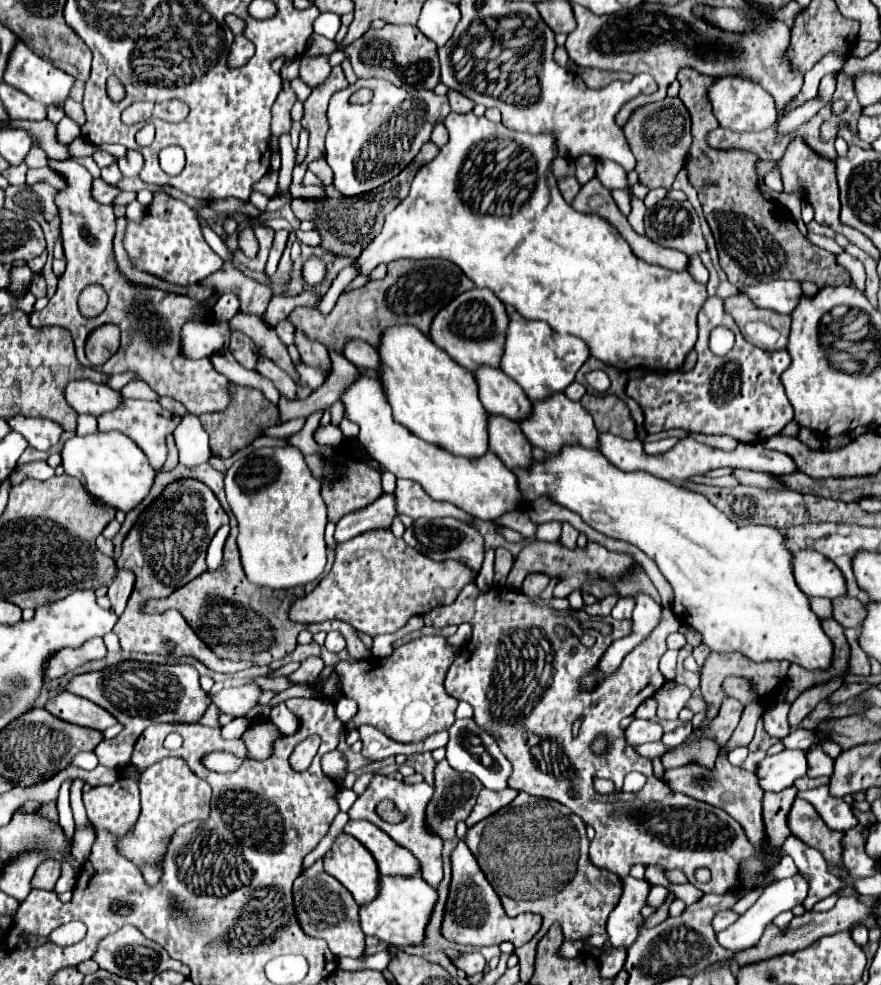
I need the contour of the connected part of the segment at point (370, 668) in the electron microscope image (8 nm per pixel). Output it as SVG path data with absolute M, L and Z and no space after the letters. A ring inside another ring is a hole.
M421 637L399 645L393 655L385 659L339 661L335 671L341 677L343 695L359 705L355 717L351 717L345 727L357 729L361 725L373 725L399 743L419 743L433 733L449 729L455 721L457 699L445 693L443 679L457 651L459 647L449 645L445 637Z

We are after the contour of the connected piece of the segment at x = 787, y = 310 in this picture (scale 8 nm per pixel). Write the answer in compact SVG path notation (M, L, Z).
M771 281L771 283L745 287L741 291L747 293L749 299L757 307L773 309L783 315L791 315L793 307L797 307L797 303L803 295L801 283L797 283L797 281Z

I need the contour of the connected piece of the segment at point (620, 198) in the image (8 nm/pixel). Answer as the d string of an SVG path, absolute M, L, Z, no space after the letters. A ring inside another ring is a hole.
M613 190L611 192L613 199L615 199L615 203L619 205L619 211L623 213L623 215L629 215L629 195L625 190Z

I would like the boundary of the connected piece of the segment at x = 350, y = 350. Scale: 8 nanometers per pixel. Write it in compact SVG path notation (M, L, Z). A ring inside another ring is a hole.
M353 339L345 345L343 355L357 367L375 369L375 373L379 375L379 381L381 381L381 355L373 345L369 345L361 339Z

